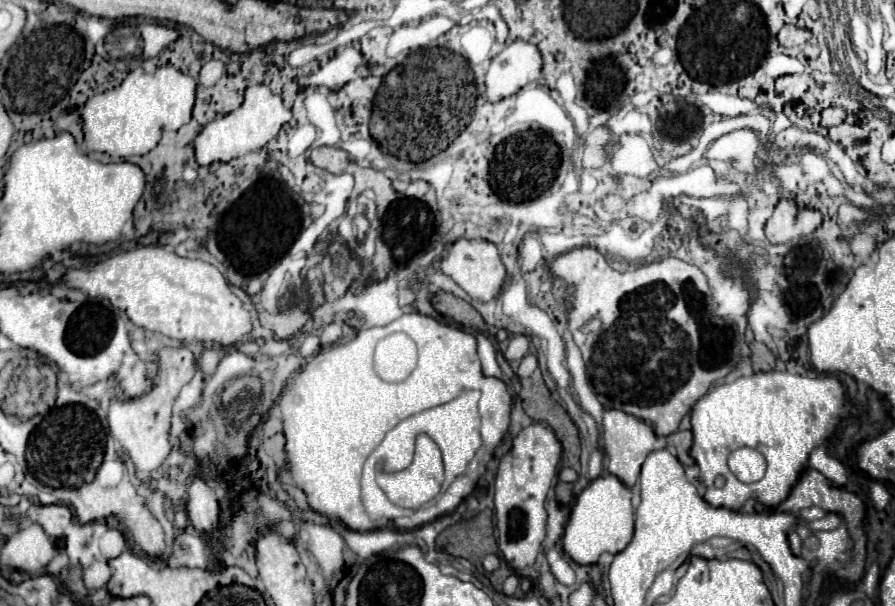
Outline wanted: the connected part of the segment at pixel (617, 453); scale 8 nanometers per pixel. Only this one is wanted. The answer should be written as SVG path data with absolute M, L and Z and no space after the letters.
M604 410L604 446L608 454L608 472L620 478L620 482L632 488L638 480L638 472L646 456L664 448L664 436L656 436L650 422L624 414L622 410Z

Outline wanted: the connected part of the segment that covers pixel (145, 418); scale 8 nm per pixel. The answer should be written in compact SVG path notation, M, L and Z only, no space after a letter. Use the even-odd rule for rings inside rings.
M162 348L156 372L156 388L152 388L148 396L140 396L140 400L120 400L116 396L110 402L108 410L110 432L118 440L122 450L130 456L136 468L136 476L152 492L156 492L156 478L152 478L152 472L160 468L168 458L168 454L172 452L172 444L168 440L172 402L178 396L180 388L192 380L194 372L196 372L196 360L188 348Z

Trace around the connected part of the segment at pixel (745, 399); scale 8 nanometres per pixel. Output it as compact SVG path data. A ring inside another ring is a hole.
M772 370L710 388L690 412L694 434L690 454L700 468L702 482L706 484L704 498L712 506L742 508L748 498L758 496L758 502L776 508L788 498L798 482L810 450L826 444L848 412L848 390L836 376L808 378ZM742 446L754 448L766 458L768 466L762 480L744 484L730 472L728 456Z

